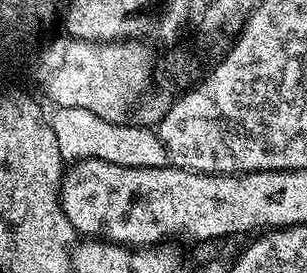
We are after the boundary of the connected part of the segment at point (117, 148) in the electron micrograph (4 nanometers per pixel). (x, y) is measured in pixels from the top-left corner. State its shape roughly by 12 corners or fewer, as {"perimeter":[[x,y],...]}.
{"perimeter":[[54,108],[66,162],[127,167],[166,164],[152,128]]}

